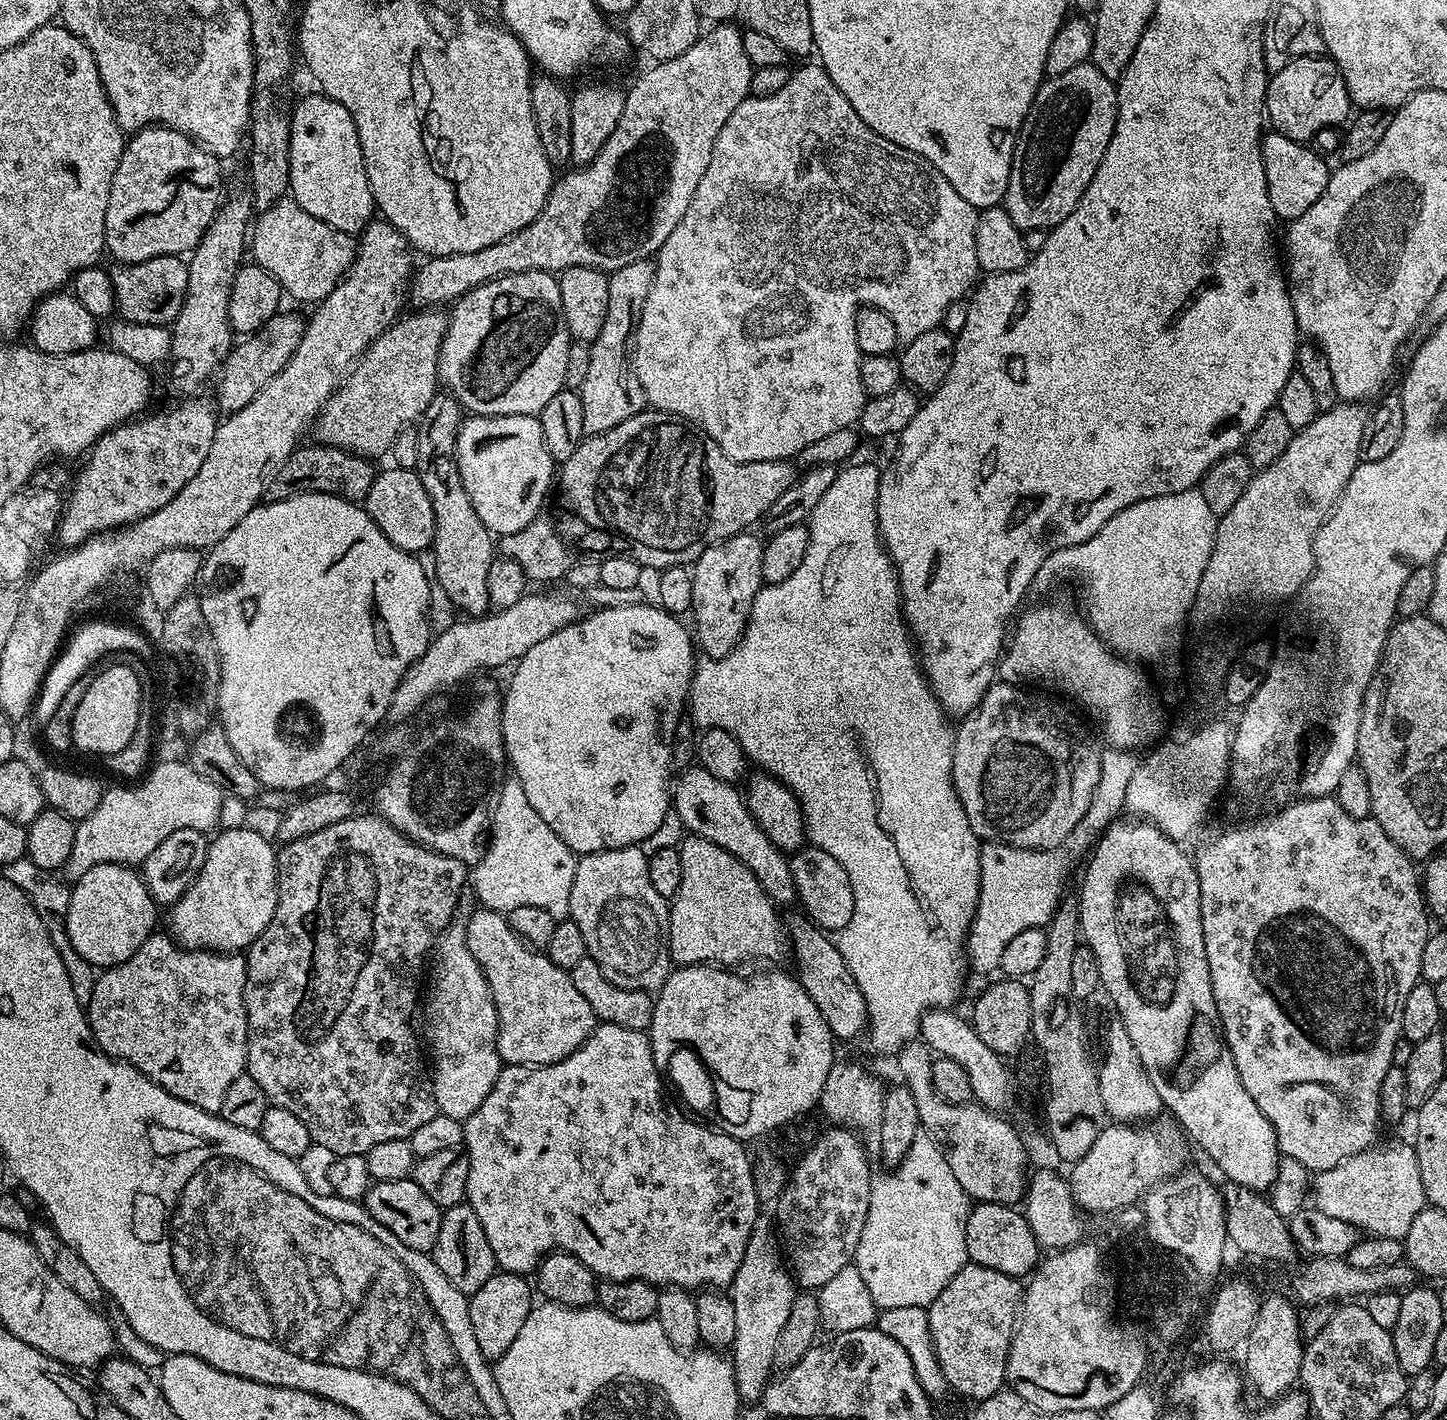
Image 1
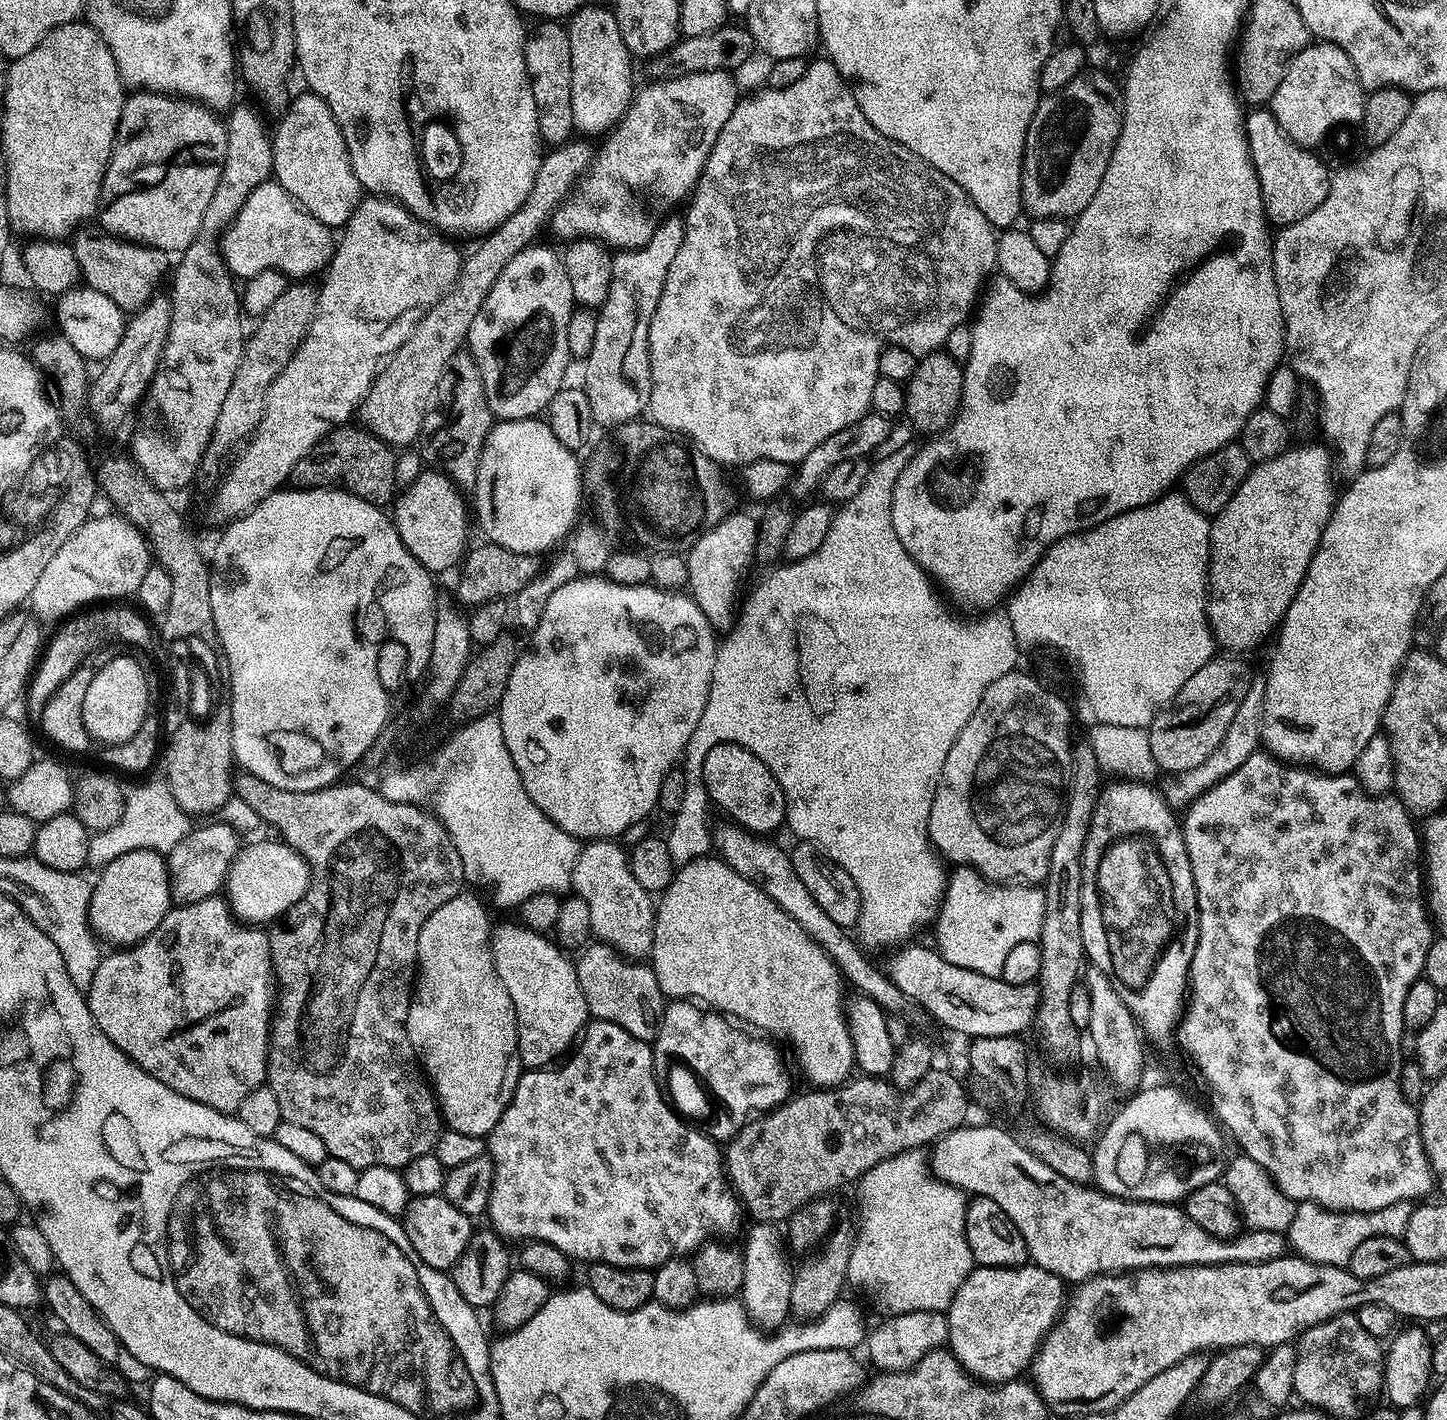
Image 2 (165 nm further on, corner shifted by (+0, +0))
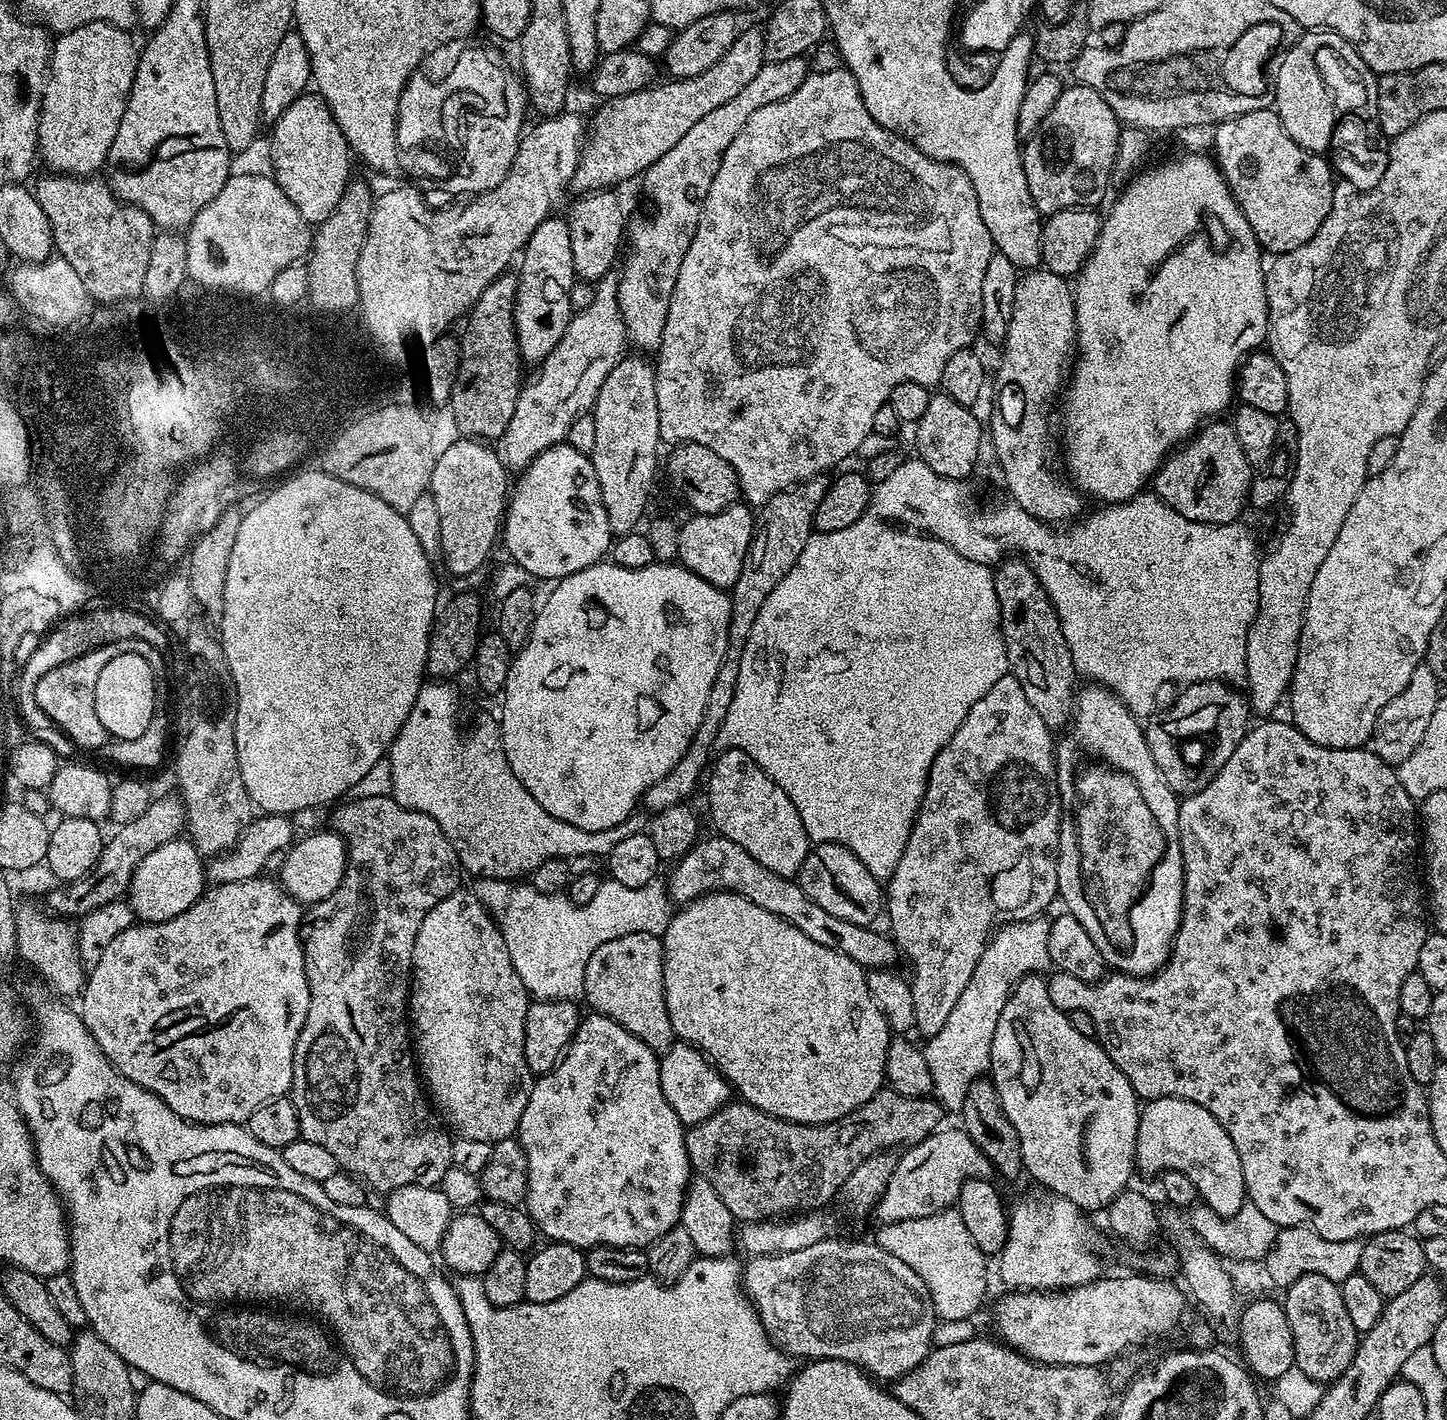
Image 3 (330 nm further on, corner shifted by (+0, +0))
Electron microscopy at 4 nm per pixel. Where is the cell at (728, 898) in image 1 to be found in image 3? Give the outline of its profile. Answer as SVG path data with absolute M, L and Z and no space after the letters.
M708 892L689 904L683 905L680 912L671 917L668 928L664 931L664 997L666 1010L670 1014L670 1026L674 1030L676 1040L699 1048L716 1069L724 1075L731 1091L736 1092L743 1103L754 1106L766 1114L779 1120L788 1120L792 1124L829 1124L835 1120L846 1118L854 1110L858 1110L874 1094L885 1087L884 1067L886 1054L891 1046L894 1033L889 1028L882 1010L874 1002L868 989L868 977L865 969L858 962L846 958L838 950L829 950L811 938L806 938L798 926L790 926L778 914L770 914L770 910L762 910L762 906L754 906L750 898L742 898L733 892Z

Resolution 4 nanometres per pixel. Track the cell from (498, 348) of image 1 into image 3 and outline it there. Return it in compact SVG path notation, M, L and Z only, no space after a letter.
M549 216L541 222L538 230L534 230L519 261L520 285L516 295L514 318L520 359L525 365L539 366L547 358L574 315L570 294L571 286L578 277L574 270L574 254L570 254L570 226L567 219L560 217L559 220L558 216Z

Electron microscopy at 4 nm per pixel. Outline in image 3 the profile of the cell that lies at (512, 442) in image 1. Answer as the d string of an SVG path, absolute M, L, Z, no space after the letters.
M567 442L555 444L550 450L546 450L531 461L528 467L519 473L520 478L515 479L514 487L511 489L506 505L504 519L502 521L502 548L509 552L511 563L518 565L522 570L528 572L529 576L536 580L552 580L559 582L565 580L570 574L578 574L578 570L586 570L591 564L601 563L609 555L612 541L614 539L610 530L610 522L606 518L606 510L602 506L602 490L598 486L598 478L594 474L594 466L591 459L583 456L578 450L574 450Z

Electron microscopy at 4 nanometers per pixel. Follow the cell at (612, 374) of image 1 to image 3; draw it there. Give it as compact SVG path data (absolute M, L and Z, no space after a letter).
M807 55L795 56L789 60L768 60L762 66L762 70L758 70L758 78L753 78L735 98L730 98L730 102L716 107L715 110L710 110L710 114L705 114L700 121L694 122L694 126L679 142L670 150L666 150L666 154L662 154L662 158L658 158L658 162L654 162L654 166L650 166L643 172L642 181L644 180L644 188L648 191L649 198L656 203L656 209L653 210L652 217L650 217L649 220L640 220L633 228L631 225L630 244L632 240L632 253L629 254L628 261L624 264L624 273L619 273L618 276L618 306L620 307L622 318L624 319L624 335L627 343L631 345L631 347L632 344L636 347L633 349L639 350L644 354L652 354L660 347L660 343L662 342L662 330L666 330L666 314L670 314L670 298L674 294L674 282L678 282L678 270L682 266L682 258L686 254L686 250L690 250L690 242L694 238L694 230L700 221L700 211L704 209L706 194L710 194L710 182L714 182L714 174L718 174L718 166L722 162L726 150L730 150L730 142L734 142L734 138L738 138L738 130L742 130L742 126L746 126L746 122L750 122L750 114L754 114L754 110L762 110L762 106L766 106L770 102L778 102L782 98L790 98L790 94L794 94L794 90L798 90L798 86L802 86L802 82L808 77L809 71L809 57Z

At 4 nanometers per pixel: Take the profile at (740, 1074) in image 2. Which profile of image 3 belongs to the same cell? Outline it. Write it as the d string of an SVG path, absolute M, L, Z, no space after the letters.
M673 1043L669 1052L659 1057L660 1089L670 1102L674 1114L686 1126L691 1126L710 1118L719 1108L723 1108L730 1100L730 1085L724 1075L716 1069L715 1064L691 1044Z

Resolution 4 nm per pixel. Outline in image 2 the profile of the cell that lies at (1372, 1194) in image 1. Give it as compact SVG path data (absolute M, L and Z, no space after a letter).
M1301 1201L1286 1233L1286 1240L1295 1255L1313 1264L1347 1267L1355 1247L1361 1242L1366 1242L1366 1239L1372 1237L1401 1239L1405 1234L1412 1209L1411 1203L1400 1201L1378 1212L1333 1213L1319 1209L1312 1201Z

